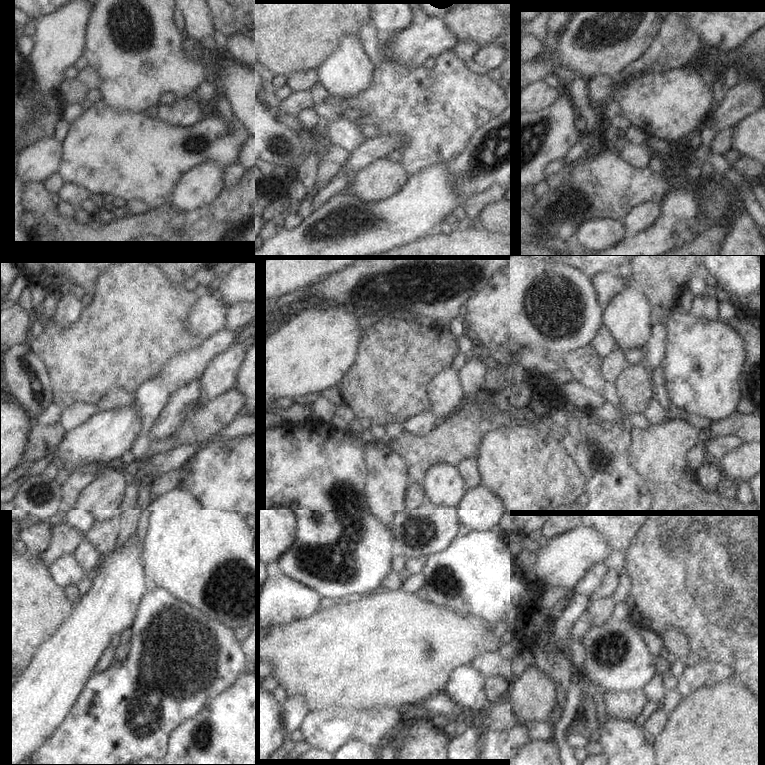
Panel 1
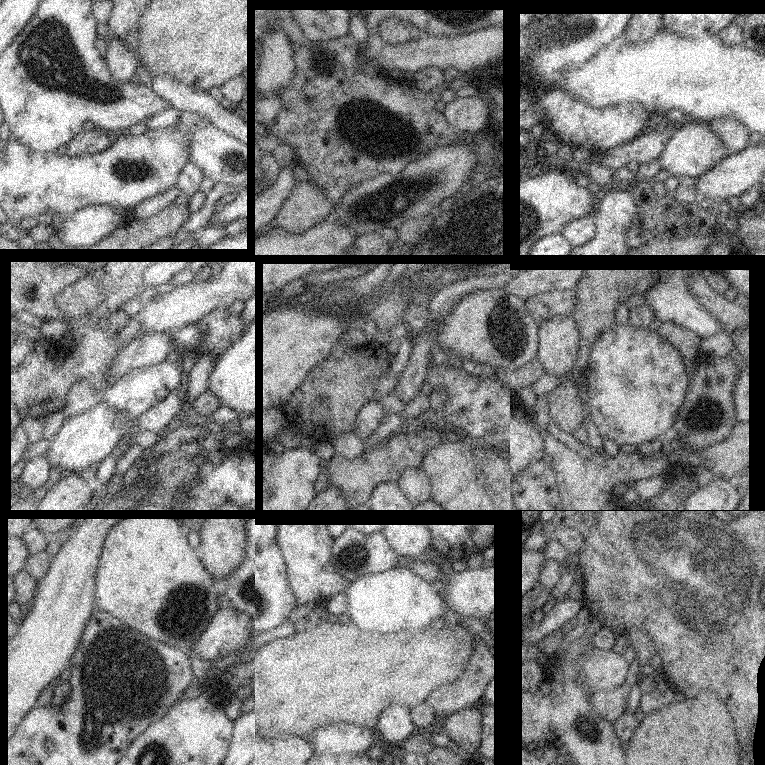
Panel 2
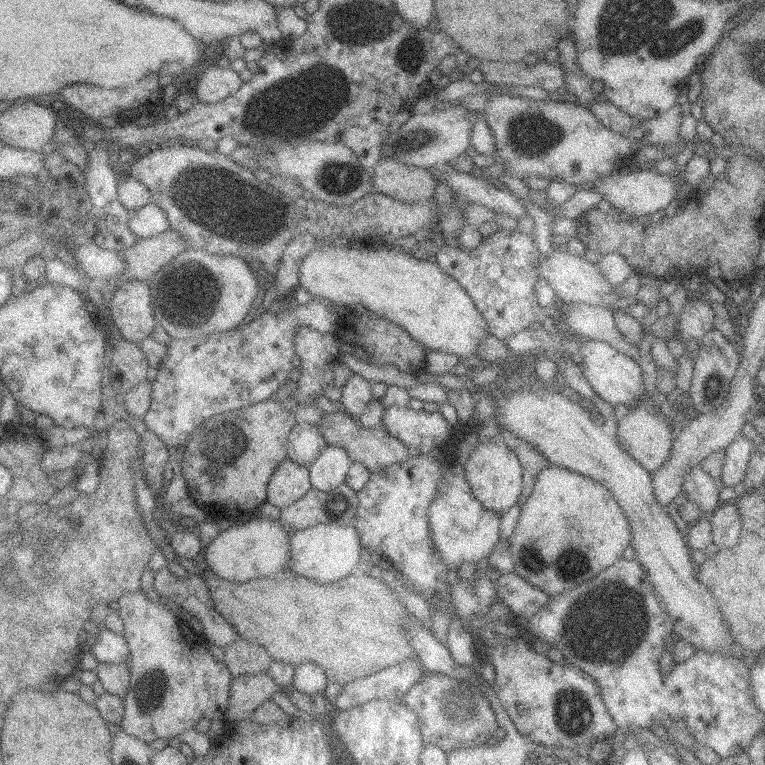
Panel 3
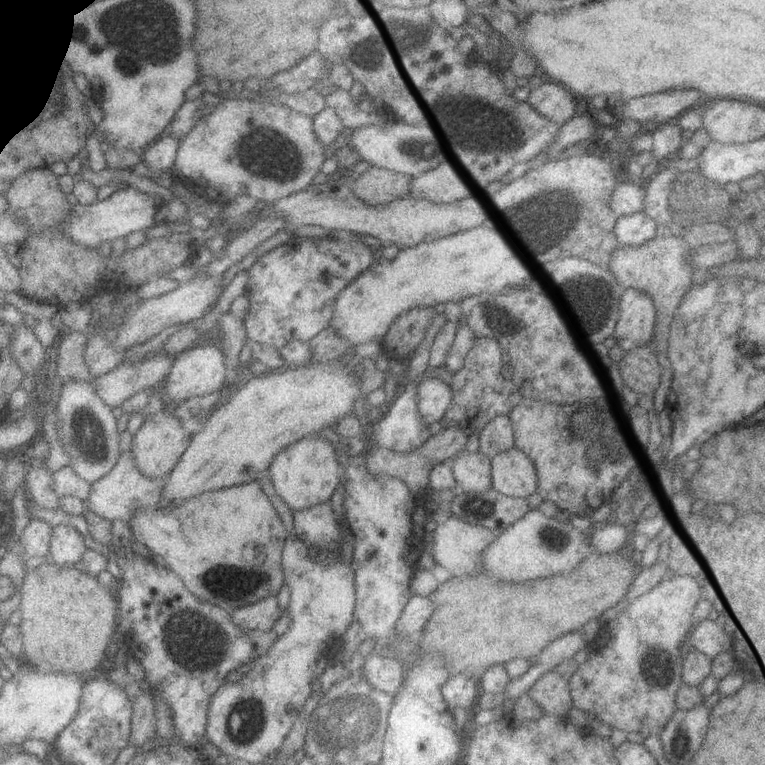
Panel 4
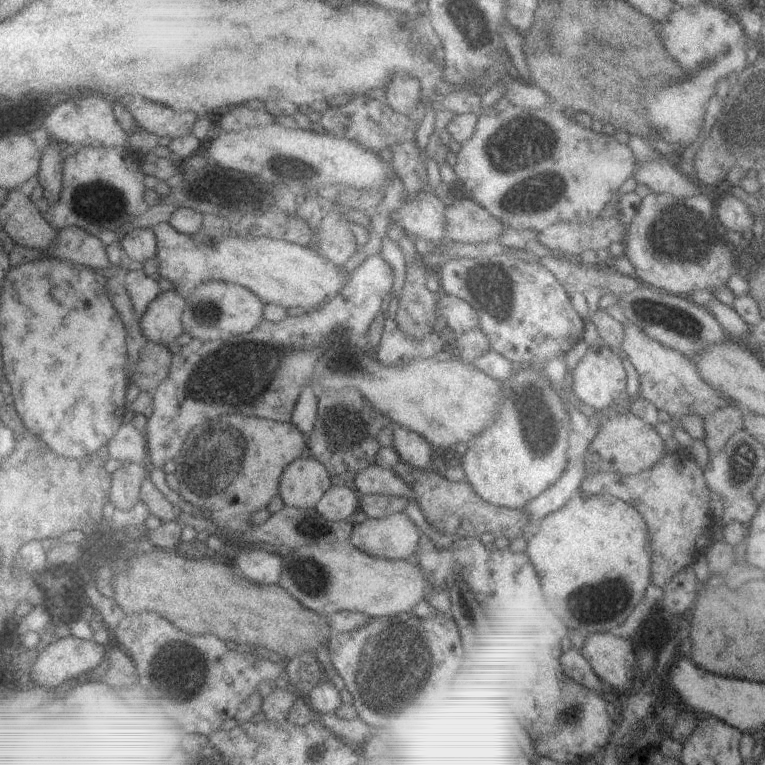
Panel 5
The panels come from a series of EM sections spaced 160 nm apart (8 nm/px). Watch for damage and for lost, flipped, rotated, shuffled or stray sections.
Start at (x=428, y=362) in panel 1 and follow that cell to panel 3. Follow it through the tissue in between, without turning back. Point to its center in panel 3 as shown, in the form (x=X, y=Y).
(x=386, y=343)

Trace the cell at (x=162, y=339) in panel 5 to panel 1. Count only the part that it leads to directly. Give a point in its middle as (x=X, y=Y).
(x=628, y=316)

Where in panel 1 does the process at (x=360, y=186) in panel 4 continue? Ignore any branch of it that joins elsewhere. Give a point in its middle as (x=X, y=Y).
(x=383, y=178)

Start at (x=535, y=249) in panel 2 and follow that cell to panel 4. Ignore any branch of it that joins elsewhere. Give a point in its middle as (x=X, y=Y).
(x=635, y=229)

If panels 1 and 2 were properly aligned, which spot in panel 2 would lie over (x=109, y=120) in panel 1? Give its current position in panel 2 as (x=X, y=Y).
(x=32, y=145)

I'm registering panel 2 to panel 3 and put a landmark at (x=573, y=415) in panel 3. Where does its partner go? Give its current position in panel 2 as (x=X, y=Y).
(x=142, y=463)

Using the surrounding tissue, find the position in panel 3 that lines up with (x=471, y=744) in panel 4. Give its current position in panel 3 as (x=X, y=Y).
(x=342, y=741)

